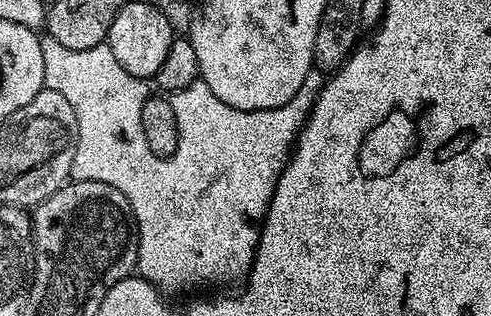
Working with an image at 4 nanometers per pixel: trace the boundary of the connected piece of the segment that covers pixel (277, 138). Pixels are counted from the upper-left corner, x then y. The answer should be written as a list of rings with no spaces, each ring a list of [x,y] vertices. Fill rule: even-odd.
[[[44,35],[40,37],[40,46],[42,47],[45,86],[58,91],[58,95],[62,95],[62,99],[66,99],[66,103],[70,103],[70,107],[74,107],[76,150],[74,151],[71,180],[106,183],[110,187],[122,191],[122,195],[126,195],[126,199],[134,211],[134,219],[138,227],[136,269],[139,276],[155,285],[165,295],[180,293],[183,289],[192,289],[195,285],[206,284],[207,281],[238,280],[237,282],[239,282],[241,279],[247,278],[248,271],[251,269],[253,261],[256,260],[256,244],[260,241],[260,226],[264,224],[264,217],[268,214],[268,204],[274,195],[274,187],[278,183],[284,164],[292,156],[296,138],[300,135],[300,128],[306,123],[308,113],[312,110],[312,104],[316,101],[320,90],[324,88],[325,74],[319,68],[312,68],[308,72],[306,84],[298,91],[298,95],[294,95],[294,99],[290,99],[290,103],[282,103],[282,107],[263,109],[262,111],[242,111],[238,107],[230,107],[230,103],[222,103],[222,99],[218,99],[218,95],[214,95],[214,91],[210,91],[210,87],[206,87],[206,83],[202,79],[195,81],[190,87],[171,94],[174,119],[178,119],[178,147],[169,157],[157,157],[154,151],[150,151],[150,147],[146,143],[146,135],[142,135],[142,107],[150,96],[149,82],[145,78],[130,75],[126,71],[126,67],[122,67],[122,63],[118,63],[118,59],[114,59],[114,51],[110,51],[107,44],[95,45],[86,51],[70,51],[70,47],[62,47],[62,43],[58,43],[58,39]]]

